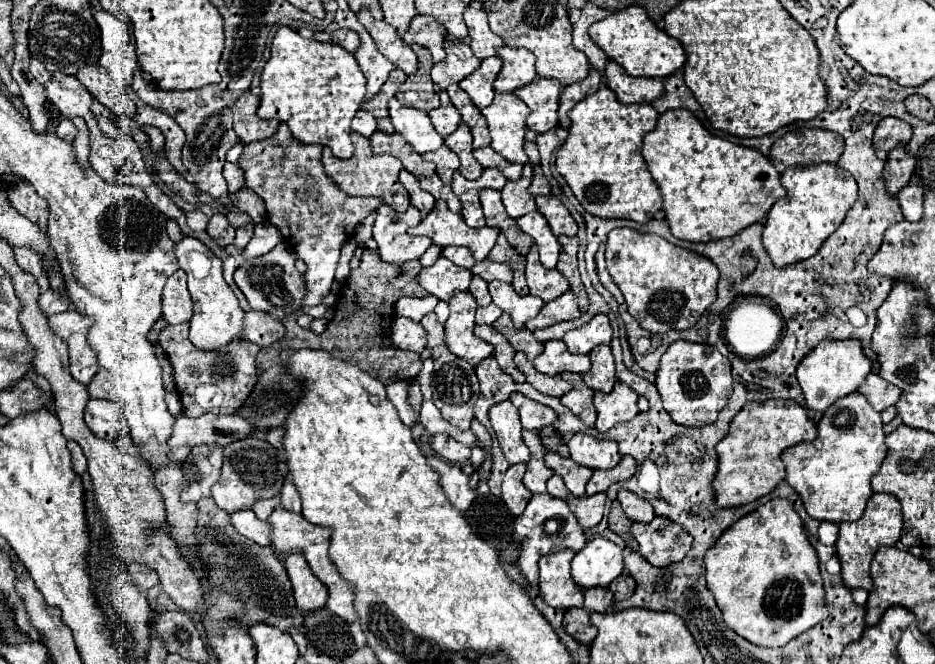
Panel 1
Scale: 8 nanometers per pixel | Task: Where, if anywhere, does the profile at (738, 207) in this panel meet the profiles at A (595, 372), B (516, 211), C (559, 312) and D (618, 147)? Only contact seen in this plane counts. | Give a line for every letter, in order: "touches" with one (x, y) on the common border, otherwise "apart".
A: apart
B: apart
C: apart
D: touches (647, 166)

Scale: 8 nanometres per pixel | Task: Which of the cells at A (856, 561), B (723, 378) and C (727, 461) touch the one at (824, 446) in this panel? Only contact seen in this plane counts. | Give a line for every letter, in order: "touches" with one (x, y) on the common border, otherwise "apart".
A: touches (861, 516)
B: apart
C: touches (795, 445)

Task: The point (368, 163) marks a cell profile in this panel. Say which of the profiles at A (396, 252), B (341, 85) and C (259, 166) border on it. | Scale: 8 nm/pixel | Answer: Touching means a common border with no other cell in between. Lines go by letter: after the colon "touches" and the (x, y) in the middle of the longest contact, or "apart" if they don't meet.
A: touches (402, 211)
B: touches (338, 157)
C: touches (339, 187)

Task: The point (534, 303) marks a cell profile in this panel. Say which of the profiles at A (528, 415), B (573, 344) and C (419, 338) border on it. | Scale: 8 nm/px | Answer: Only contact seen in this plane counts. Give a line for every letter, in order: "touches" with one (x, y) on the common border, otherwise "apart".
A: apart
B: apart
C: apart

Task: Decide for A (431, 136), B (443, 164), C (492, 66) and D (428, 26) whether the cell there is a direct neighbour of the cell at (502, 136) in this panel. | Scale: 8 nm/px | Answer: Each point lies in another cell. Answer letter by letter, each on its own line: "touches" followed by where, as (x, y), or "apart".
A: apart
B: apart
C: touches (490, 103)
D: apart

